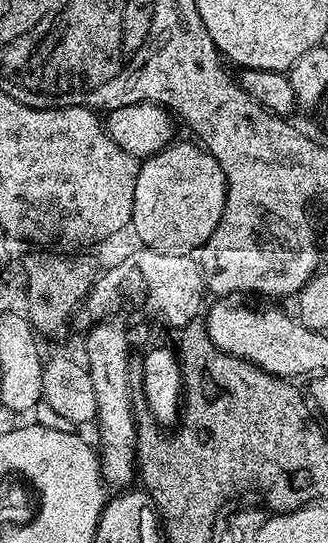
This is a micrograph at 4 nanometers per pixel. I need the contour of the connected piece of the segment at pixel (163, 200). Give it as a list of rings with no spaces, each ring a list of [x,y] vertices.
[[[191,140],[179,141],[139,162],[134,183],[134,211],[130,229],[131,232],[136,232],[139,244],[145,249],[153,249],[159,253],[192,255],[208,242],[210,235],[214,235],[214,227],[218,227],[218,219],[222,219],[222,211],[226,207],[228,184],[218,159],[214,159],[214,155],[210,155],[203,145]]]

